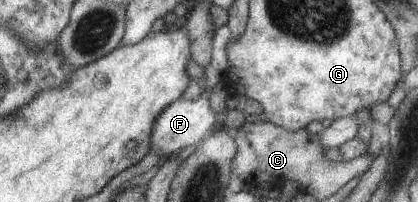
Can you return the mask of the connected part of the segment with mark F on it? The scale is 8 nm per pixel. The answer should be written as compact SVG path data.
M200 95L195 101L185 101L180 97L172 101L155 117L151 137L149 137L149 151L155 152L159 157L171 155L179 149L189 145L195 145L202 137L213 129L215 120L221 121L221 116L213 112L209 106L207 97Z

